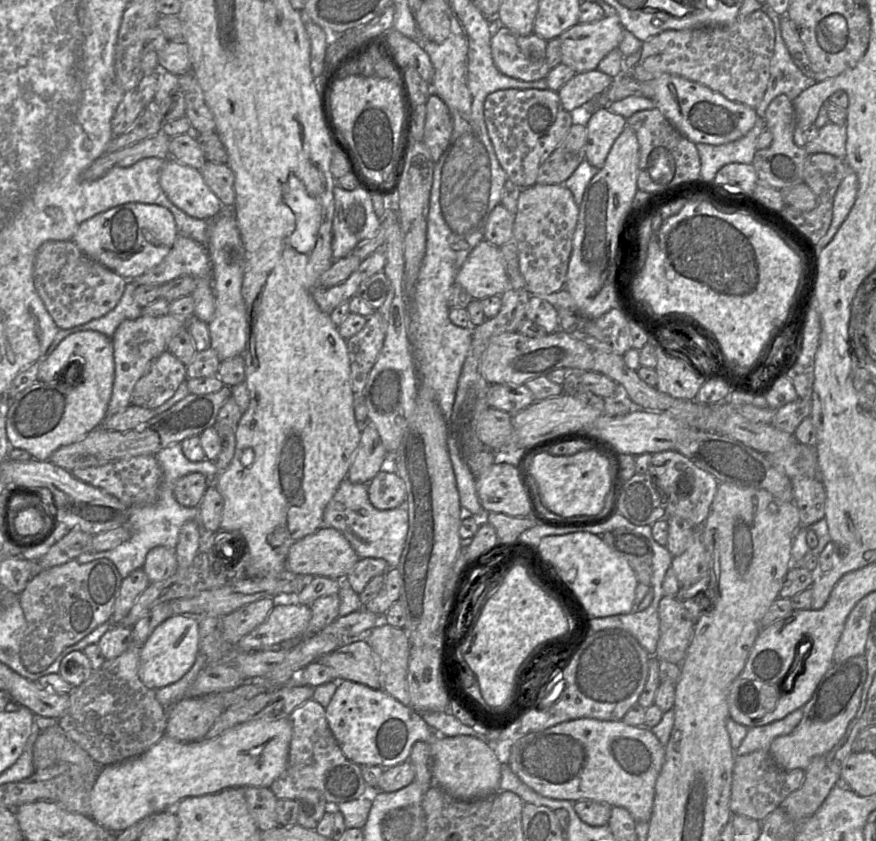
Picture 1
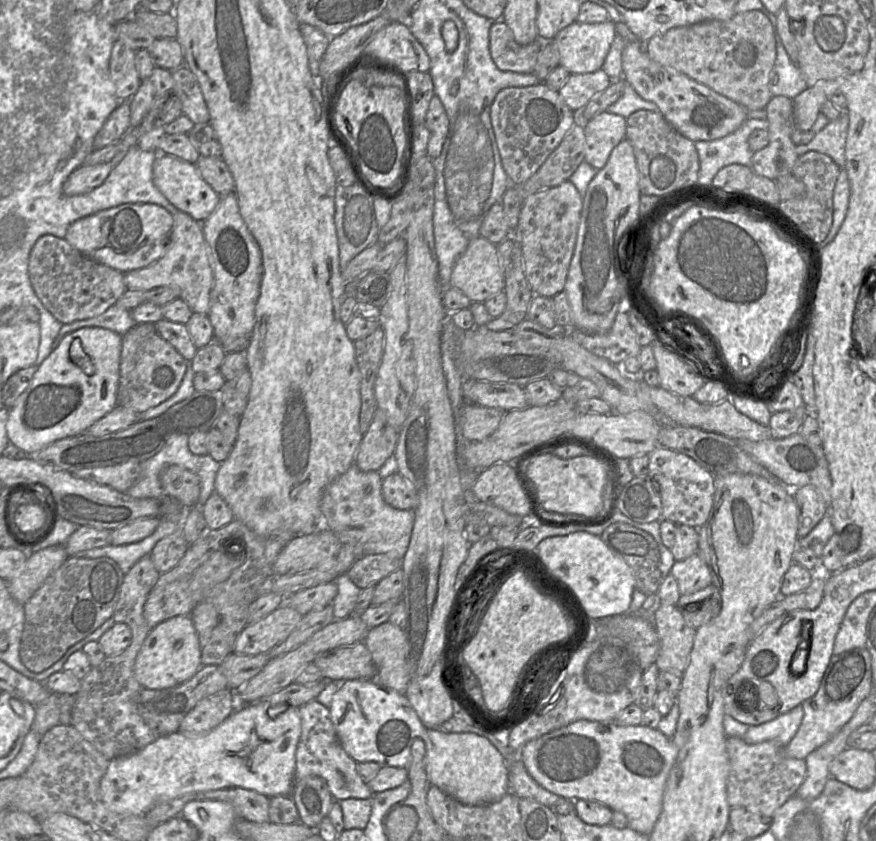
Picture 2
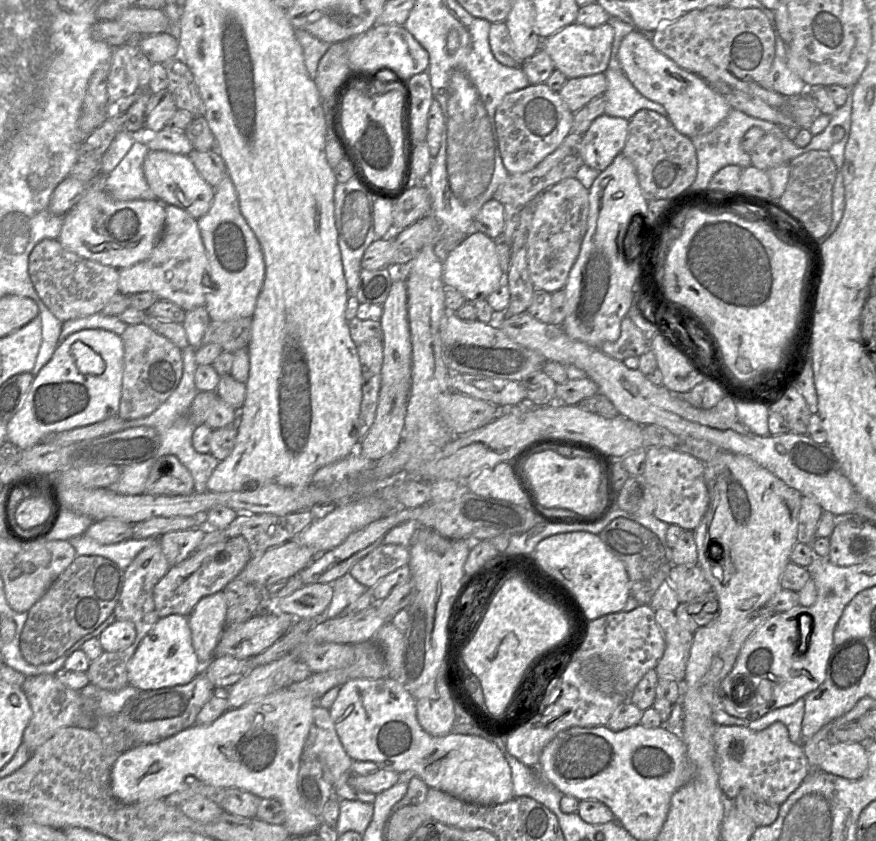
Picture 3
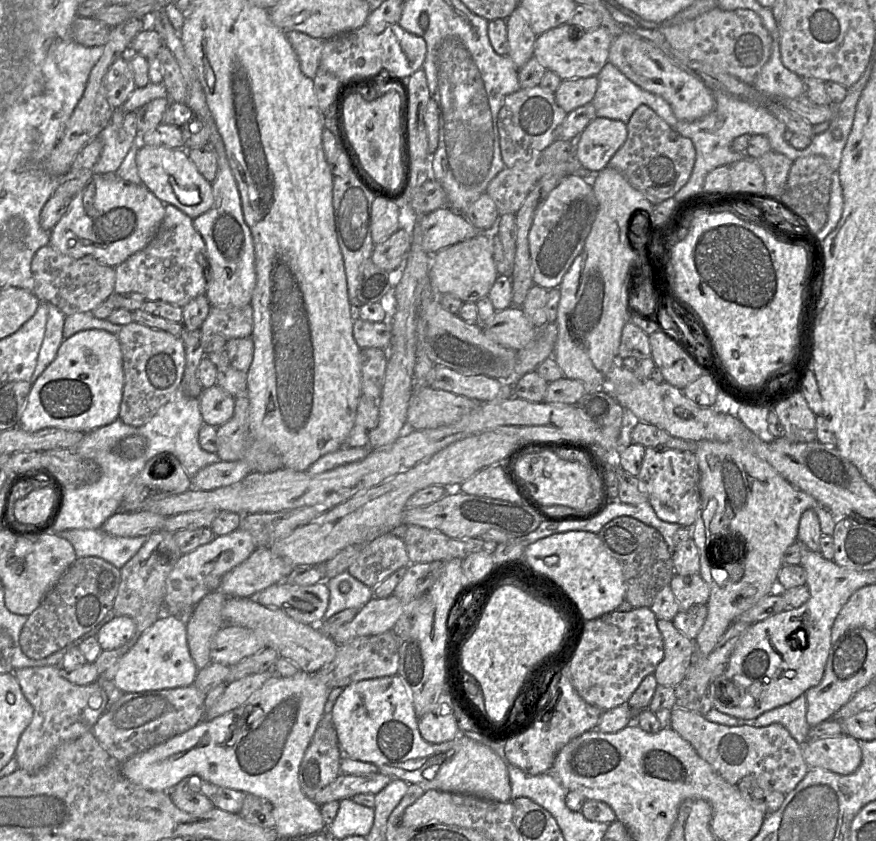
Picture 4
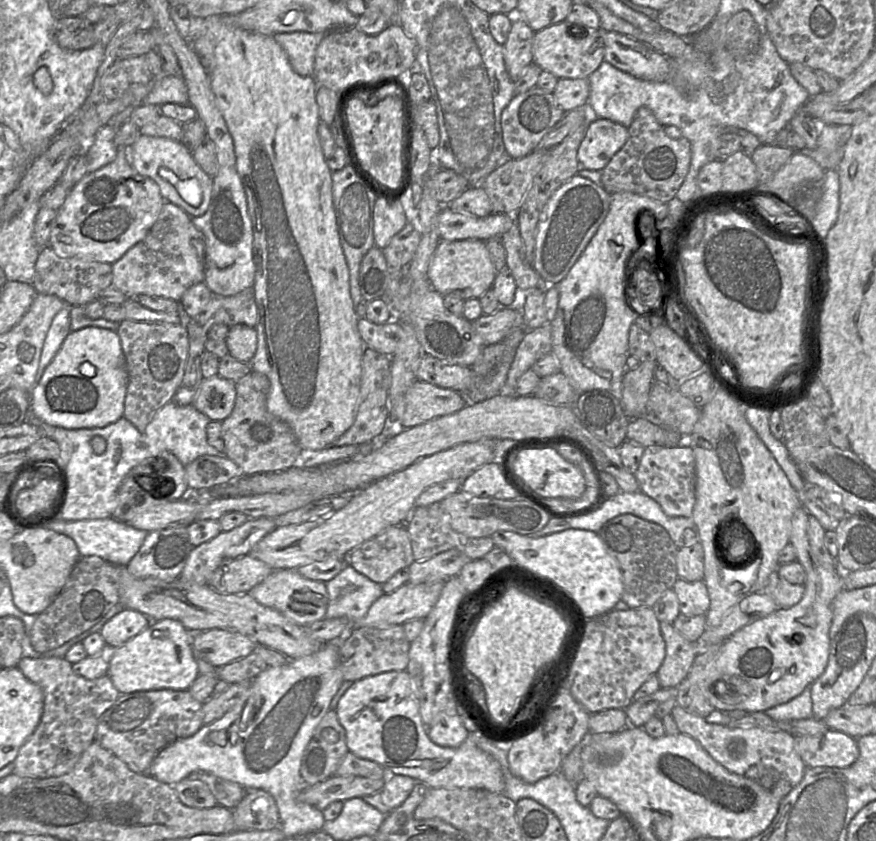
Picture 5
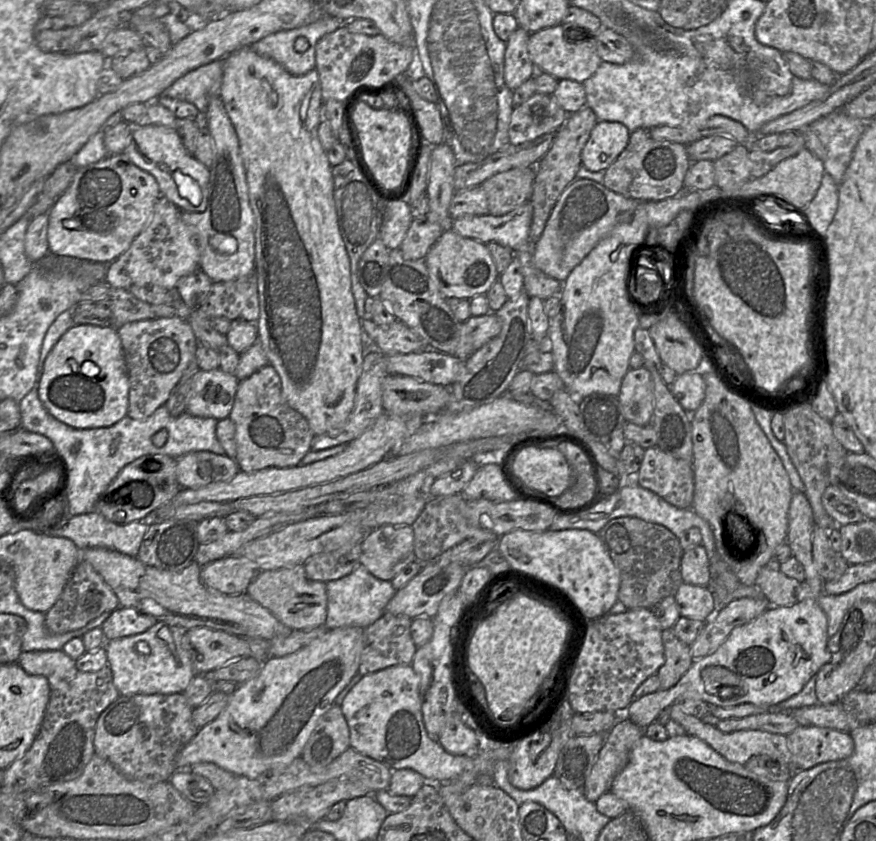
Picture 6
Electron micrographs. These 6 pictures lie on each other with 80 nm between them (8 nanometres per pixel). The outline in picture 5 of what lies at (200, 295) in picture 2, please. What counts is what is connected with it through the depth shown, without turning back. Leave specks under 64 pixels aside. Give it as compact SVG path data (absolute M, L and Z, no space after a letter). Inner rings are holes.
M164 201L162 210L144 239L130 248L112 266L112 286L127 297L150 295L180 302L183 293L191 286L204 282L205 238L193 225L191 217L179 206Z

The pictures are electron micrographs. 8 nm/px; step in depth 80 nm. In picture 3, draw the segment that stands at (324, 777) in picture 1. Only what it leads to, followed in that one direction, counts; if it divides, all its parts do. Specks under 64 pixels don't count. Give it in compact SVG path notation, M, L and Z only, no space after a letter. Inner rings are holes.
M318 703L313 708L313 720L301 754L301 763L302 761L312 760L319 760L325 763L331 772L333 777L334 797L373 804L376 794L360 791L349 785L353 760L348 756L338 738L329 709L323 708Z

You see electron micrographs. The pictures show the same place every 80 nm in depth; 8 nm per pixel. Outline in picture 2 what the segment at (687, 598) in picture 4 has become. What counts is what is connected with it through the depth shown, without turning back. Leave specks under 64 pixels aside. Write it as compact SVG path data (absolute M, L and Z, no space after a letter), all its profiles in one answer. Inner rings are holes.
M698 553L676 561L670 573L677 581L680 595L696 593L712 584L709 568Z

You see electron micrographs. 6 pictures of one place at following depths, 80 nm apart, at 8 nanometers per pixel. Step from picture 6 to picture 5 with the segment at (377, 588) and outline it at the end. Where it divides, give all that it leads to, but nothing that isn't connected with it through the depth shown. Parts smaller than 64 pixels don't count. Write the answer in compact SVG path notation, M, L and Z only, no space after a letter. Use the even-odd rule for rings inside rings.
M350 565L346 566L333 579L326 582L326 588L328 592L328 608L325 618L346 618L350 621L350 627L361 620L371 605L384 594L382 584L370 580Z

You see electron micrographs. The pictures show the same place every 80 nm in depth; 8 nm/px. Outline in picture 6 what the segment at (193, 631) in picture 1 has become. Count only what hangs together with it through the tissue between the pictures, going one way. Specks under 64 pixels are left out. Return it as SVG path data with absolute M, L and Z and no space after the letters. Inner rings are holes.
M157 621L145 632L105 642L107 664L120 695L174 694L186 690L196 672L182 645L184 630L180 626Z

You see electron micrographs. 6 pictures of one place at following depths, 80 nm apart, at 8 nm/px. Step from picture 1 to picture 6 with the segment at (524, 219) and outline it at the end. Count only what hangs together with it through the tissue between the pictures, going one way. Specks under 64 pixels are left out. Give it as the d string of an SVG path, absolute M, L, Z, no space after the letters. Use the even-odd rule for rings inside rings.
M576 178L560 194L550 213L543 232L533 245L533 263L546 275L561 281L617 224L632 219L639 204L587 178Z

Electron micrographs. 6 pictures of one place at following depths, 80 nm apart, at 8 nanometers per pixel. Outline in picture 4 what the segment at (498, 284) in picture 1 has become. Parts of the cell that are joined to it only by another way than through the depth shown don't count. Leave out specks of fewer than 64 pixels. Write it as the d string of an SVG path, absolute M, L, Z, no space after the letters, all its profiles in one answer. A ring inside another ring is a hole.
M488 233L446 247L432 256L430 282L437 295L453 294L463 302L476 303L488 296L498 277Z

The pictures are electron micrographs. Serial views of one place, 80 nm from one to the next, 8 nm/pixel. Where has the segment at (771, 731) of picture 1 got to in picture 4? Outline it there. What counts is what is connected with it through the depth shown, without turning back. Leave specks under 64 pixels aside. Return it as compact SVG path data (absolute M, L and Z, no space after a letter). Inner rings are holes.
M804 693L794 701L764 712L754 721L747 721L745 724L755 727L780 724L790 733L793 739L801 745L807 741L810 729L806 722L806 712L807 699Z

